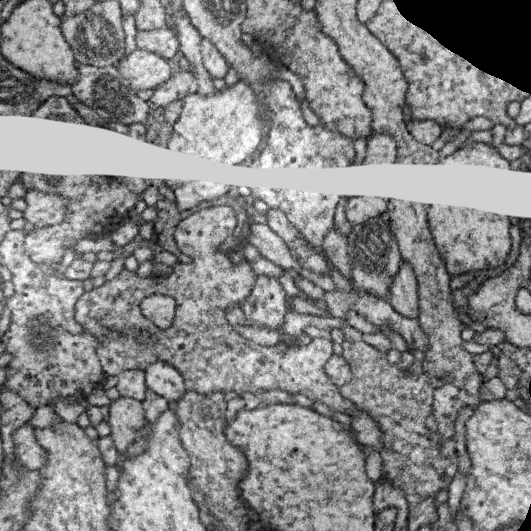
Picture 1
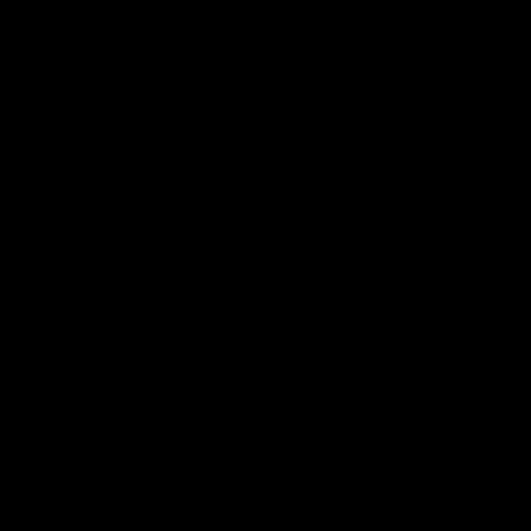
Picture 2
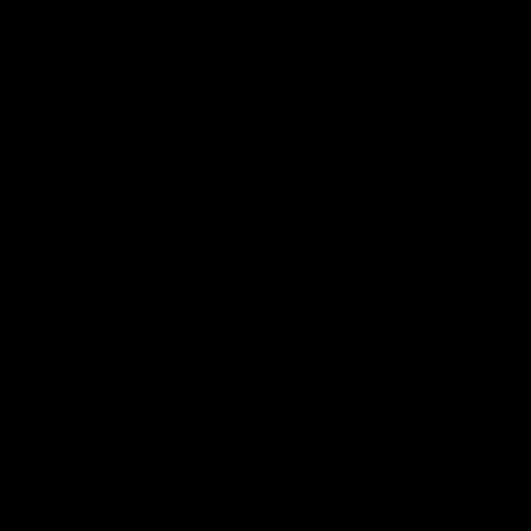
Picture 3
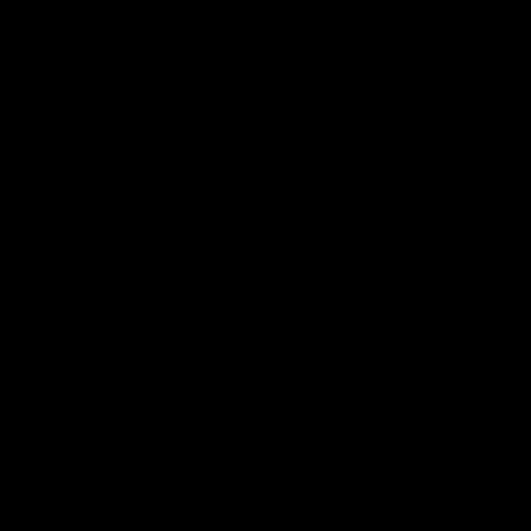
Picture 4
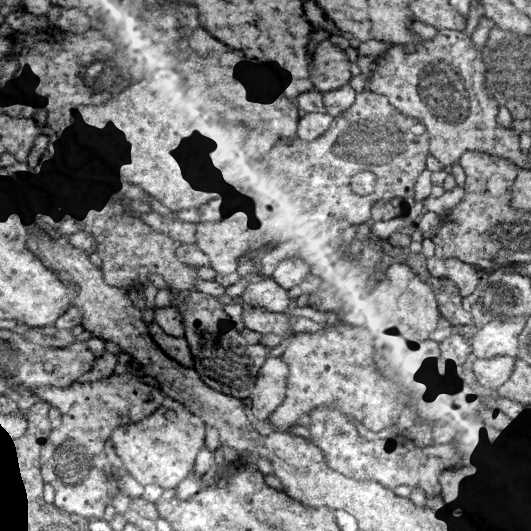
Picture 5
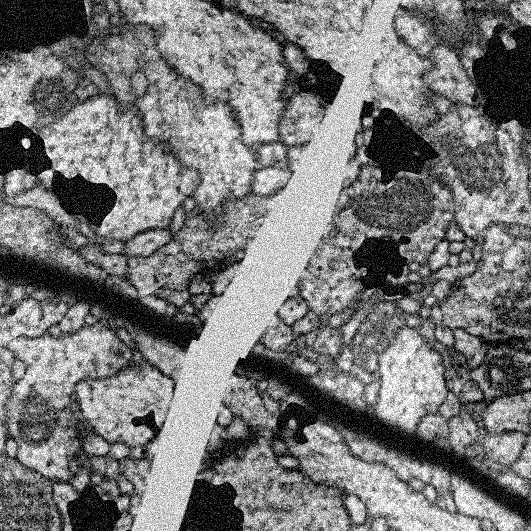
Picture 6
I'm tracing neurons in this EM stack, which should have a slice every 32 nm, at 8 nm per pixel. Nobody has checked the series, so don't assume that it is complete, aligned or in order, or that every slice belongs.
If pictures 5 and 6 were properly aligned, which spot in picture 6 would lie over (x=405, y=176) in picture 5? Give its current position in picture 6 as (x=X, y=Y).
(x=425, y=242)

